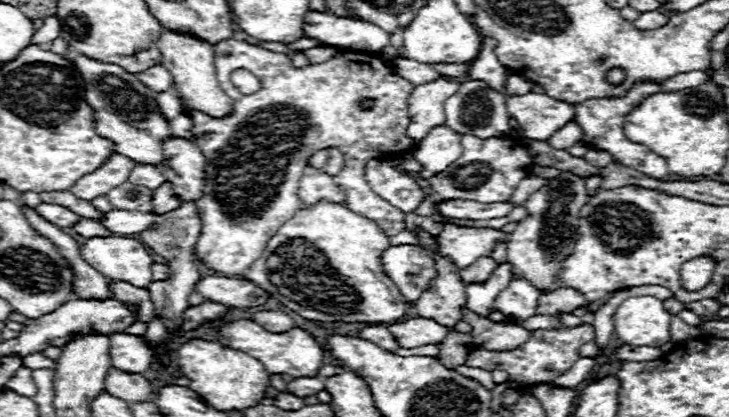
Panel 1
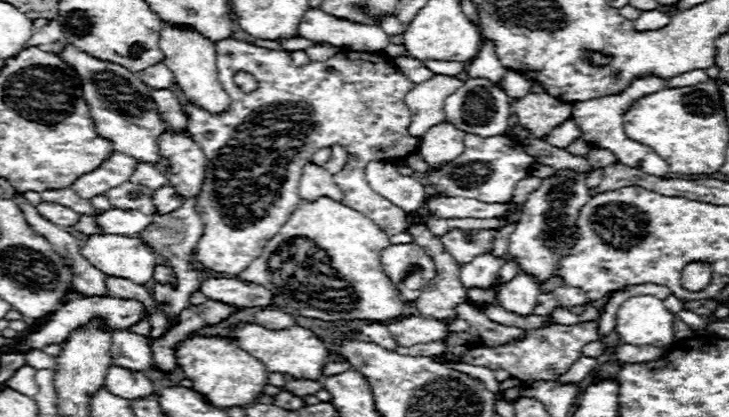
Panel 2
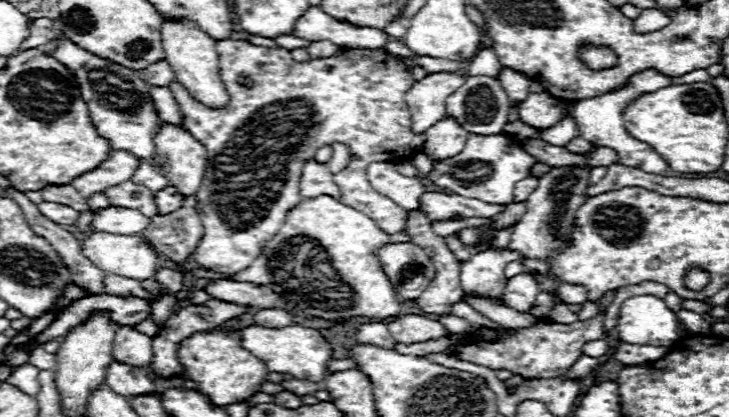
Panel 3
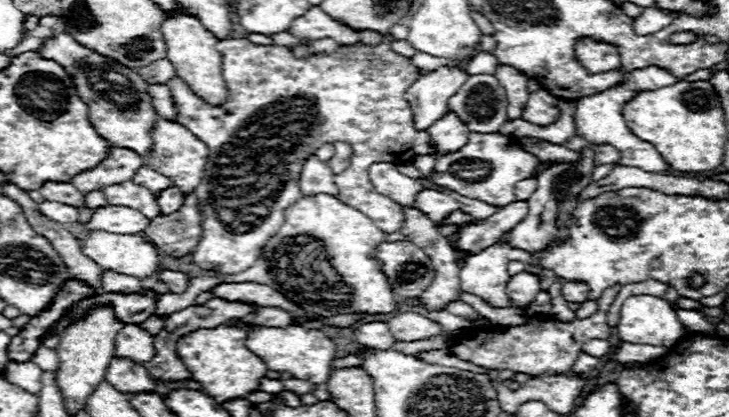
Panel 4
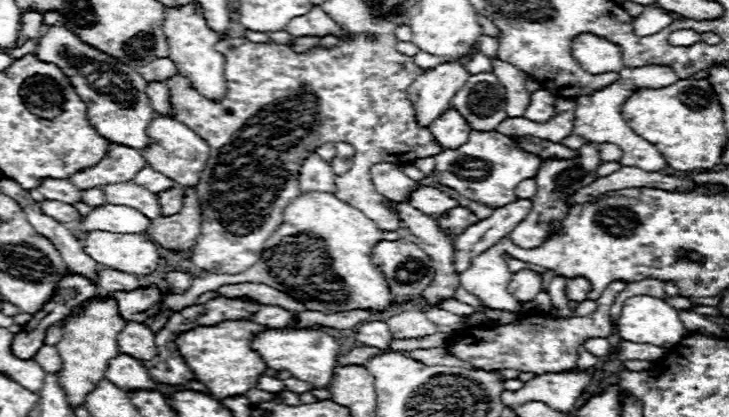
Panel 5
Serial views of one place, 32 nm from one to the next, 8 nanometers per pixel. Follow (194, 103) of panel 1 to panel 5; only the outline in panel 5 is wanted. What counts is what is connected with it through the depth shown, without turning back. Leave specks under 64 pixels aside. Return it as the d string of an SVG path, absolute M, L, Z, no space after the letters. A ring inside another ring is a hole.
M184 4L166 10L164 32L170 40L170 60L178 66L178 72L184 74L202 96L210 96L210 100L220 100L226 94L226 78L224 78L224 56L214 50L214 44L220 36L206 24L204 12L200 4Z

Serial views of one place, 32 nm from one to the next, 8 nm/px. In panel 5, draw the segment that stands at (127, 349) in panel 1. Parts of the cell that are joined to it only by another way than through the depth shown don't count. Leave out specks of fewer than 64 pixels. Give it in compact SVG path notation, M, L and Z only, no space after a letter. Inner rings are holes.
M128 322L118 336L118 348L120 352L130 352L130 356L138 356L138 360L152 360L158 354L154 338L156 334L144 322Z

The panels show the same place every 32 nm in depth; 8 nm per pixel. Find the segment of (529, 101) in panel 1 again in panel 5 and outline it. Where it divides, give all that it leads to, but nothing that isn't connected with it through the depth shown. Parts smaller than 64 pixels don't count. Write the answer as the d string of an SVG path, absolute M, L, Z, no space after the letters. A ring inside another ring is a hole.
M536 90L530 94L530 106L526 108L524 118L530 118L534 122L546 122L556 114L554 108L556 96L550 94L548 90Z

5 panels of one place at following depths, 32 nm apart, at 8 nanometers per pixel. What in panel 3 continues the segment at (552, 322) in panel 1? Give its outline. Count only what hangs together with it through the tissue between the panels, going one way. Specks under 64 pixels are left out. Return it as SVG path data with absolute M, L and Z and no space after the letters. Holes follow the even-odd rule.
M464 294L462 300L466 304L470 304L474 310L478 310L482 316L486 316L492 322L496 322L496 324L500 324L506 328L526 328L526 326L530 326L532 322L538 320L532 314L516 312L516 310L505 306L496 306L496 304L490 304L488 300L476 298L472 294Z

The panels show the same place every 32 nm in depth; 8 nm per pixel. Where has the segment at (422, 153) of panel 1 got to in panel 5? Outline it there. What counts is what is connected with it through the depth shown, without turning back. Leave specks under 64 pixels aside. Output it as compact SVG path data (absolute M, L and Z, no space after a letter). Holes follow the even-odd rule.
M448 108L430 124L430 132L434 132L434 138L442 144L444 150L458 148L468 140L470 124L462 118L462 114L454 108Z

